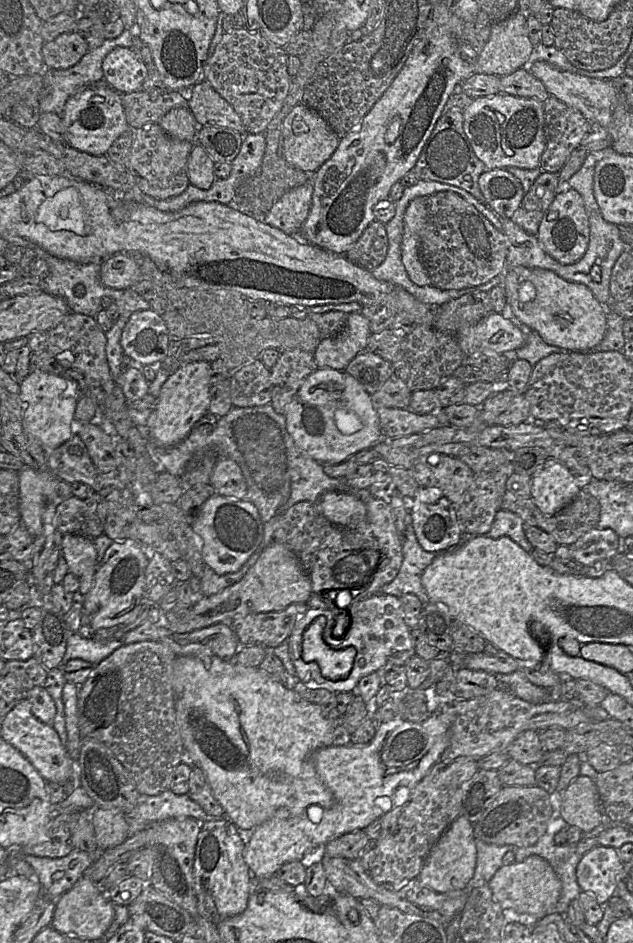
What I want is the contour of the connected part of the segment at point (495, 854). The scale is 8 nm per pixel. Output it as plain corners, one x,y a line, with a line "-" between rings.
478,839
475,840
475,846
477,854
475,871
469,881
468,889
465,889
468,895
471,890
487,884
497,870
504,866
502,863
503,856
510,850
515,853
517,849
513,845
497,846
486,844

